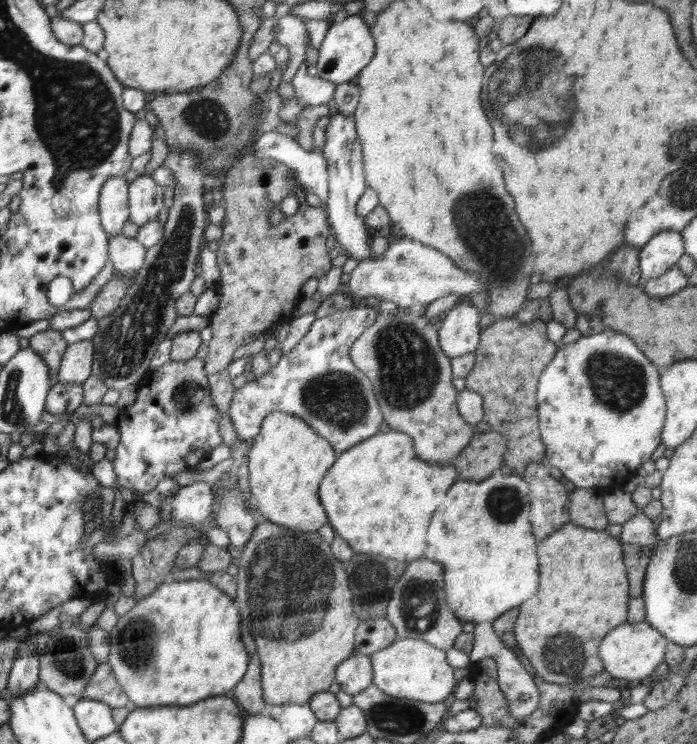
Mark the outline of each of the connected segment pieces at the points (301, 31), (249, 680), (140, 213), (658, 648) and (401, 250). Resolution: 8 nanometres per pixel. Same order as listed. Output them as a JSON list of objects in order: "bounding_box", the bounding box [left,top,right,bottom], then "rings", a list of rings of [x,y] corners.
[{"bounding_box":[274,13,310,82],"rings":[[[291,13],[278,19],[274,36],[280,44],[288,47],[289,59],[283,70],[282,80],[290,82],[300,65],[306,60],[306,44],[310,41],[305,22]]]},{"bounding_box":[232,652,268,716],"rings":[[[256,652],[250,656],[247,671],[242,680],[239,680],[238,684],[234,686],[232,692],[234,692],[237,704],[245,714],[256,716],[268,709],[263,699],[261,660]]]},{"bounding_box":[128,175,164,227],"rings":[[[138,175],[128,187],[129,221],[142,227],[156,220],[162,208],[164,189],[151,175]]]},{"bounding_box":[599,620,667,681],"rings":[[[645,620],[636,624],[627,622],[614,628],[600,644],[599,657],[603,662],[603,670],[615,678],[636,681],[653,676],[656,667],[665,660],[667,638]]]},{"bounding_box":[347,237,484,308],"rings":[[[402,237],[391,242],[380,258],[362,259],[350,274],[347,290],[352,298],[372,296],[408,308],[417,302],[426,306],[451,294],[462,296],[472,292],[484,292],[484,283],[480,276],[462,271],[442,252]]]}]

